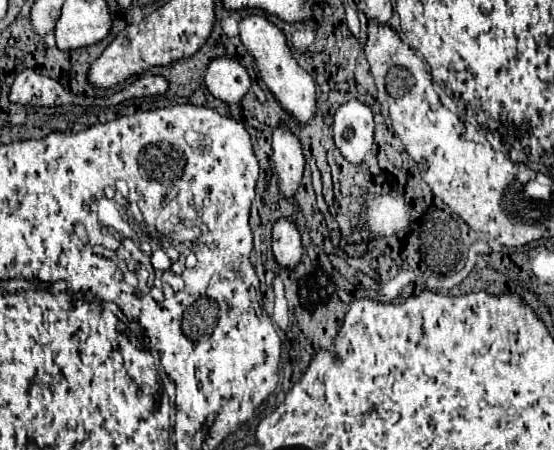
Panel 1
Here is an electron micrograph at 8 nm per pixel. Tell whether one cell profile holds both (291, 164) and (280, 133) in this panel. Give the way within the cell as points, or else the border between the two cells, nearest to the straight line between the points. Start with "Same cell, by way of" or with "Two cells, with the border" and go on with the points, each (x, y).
Same cell, by way of (287, 149)

